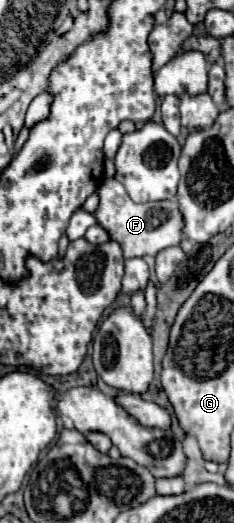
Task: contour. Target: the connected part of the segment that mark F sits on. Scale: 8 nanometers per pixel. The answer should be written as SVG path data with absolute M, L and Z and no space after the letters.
M105 178L101 182L101 188L97 190L97 194L99 194L101 202L99 202L99 208L95 210L95 218L105 230L109 230L111 240L121 244L125 258L147 256L147 254L155 256L165 248L179 246L181 240L185 238L185 230L183 230L185 222L183 222L181 208L175 198L137 204L127 196L123 184L117 182L115 178Z

